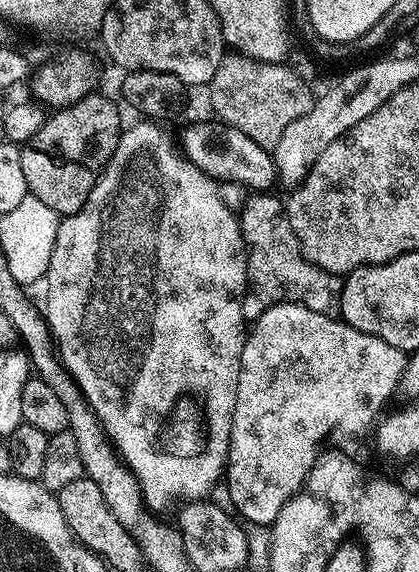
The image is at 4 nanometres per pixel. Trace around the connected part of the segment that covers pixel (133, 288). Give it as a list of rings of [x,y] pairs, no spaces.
[[[137,121],[141,123],[133,123],[124,128],[119,137],[119,145],[115,145],[115,153],[106,161],[104,167],[100,168],[99,174],[94,178],[93,188],[90,196],[87,197],[86,203],[77,213],[64,217],[57,224],[57,236],[55,237],[55,249],[51,249],[51,265],[47,269],[43,280],[43,288],[45,287],[45,307],[43,303],[43,314],[45,322],[49,324],[49,331],[53,334],[53,342],[56,346],[58,356],[62,366],[69,372],[70,377],[77,383],[81,396],[89,403],[89,408],[93,410],[98,423],[102,430],[105,431],[106,438],[112,444],[114,452],[119,456],[120,462],[127,468],[129,474],[137,478],[141,486],[141,497],[144,506],[150,512],[165,511],[172,503],[184,504],[186,501],[201,501],[213,491],[213,486],[217,482],[222,482],[223,476],[226,474],[229,466],[229,442],[231,441],[231,421],[235,417],[235,401],[239,393],[239,369],[241,368],[241,358],[243,357],[243,345],[245,344],[245,336],[247,334],[247,321],[243,317],[243,297],[249,285],[249,274],[247,273],[247,257],[248,250],[245,245],[245,238],[241,232],[241,224],[238,216],[231,208],[225,204],[225,199],[221,196],[222,188],[219,186],[218,180],[211,178],[207,173],[203,173],[192,160],[185,155],[184,150],[164,131],[162,124],[157,121]]]

